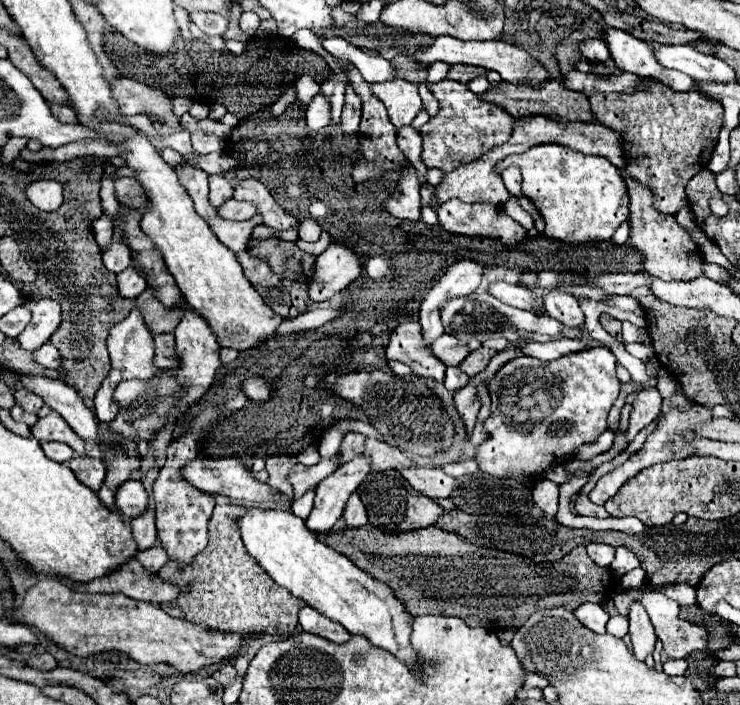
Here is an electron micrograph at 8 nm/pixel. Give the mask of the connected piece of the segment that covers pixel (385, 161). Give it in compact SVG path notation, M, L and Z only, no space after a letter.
M355 67L349 71L349 81L351 81L355 93L363 99L363 119L361 119L361 127L359 127L359 133L363 133L363 135L359 135L359 153L361 155L353 167L353 179L357 183L361 183L367 179L379 179L387 171L401 171L405 165L409 165L409 161L397 149L397 131L391 125L385 107L379 105L379 101L371 95L371 91L369 91L371 83L367 83Z

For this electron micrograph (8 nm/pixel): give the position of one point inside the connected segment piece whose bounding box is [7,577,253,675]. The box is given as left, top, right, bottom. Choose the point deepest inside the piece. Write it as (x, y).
(85, 624)

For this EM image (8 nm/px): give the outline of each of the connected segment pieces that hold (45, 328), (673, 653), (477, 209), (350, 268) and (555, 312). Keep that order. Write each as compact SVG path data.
M53 299L29 301L27 307L29 307L29 311L31 311L33 317L31 317L31 323L19 335L17 341L19 341L21 349L35 351L45 341L49 341L49 337L59 327L59 323L61 323L61 309L59 309L59 303L53 301Z
M645 591L639 603L647 609L651 625L671 659L685 659L693 651L709 651L709 631L679 619L677 601L657 591Z
M445 201L439 205L437 209L439 215L439 223L445 231L449 233L457 233L457 235L471 235L471 237L491 237L491 239L499 239L505 245L513 245L519 243L527 231L515 221L511 219L503 207L497 205L483 205L483 203L473 203L467 205L463 201Z
M333 243L329 245L317 259L315 259L315 271L311 275L311 293L309 299L319 303L331 299L337 291L345 289L351 281L355 281L361 273L359 259L355 253L341 245Z
M549 291L545 295L545 313L567 327L585 325L585 315L579 307L579 301L561 291Z

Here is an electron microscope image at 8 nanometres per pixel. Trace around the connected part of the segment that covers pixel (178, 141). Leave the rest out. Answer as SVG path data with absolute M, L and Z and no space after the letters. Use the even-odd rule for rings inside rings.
M185 129L177 131L177 133L171 133L171 135L157 135L157 137L149 137L151 143L155 143L155 149L157 151L163 151L163 149L173 149L177 153L193 153L195 151L191 149L191 139L189 135L185 135Z

